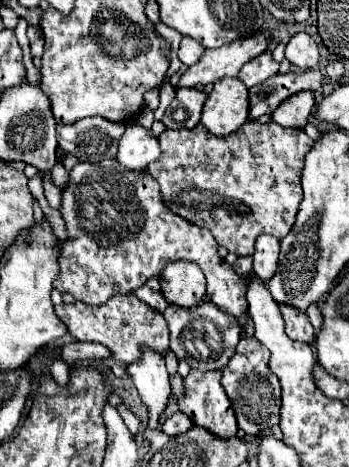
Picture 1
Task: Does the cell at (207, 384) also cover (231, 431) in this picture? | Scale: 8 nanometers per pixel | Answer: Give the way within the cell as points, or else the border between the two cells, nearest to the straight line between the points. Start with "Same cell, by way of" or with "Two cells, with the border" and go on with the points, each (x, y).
Same cell, by way of (213, 391), (221, 426)

